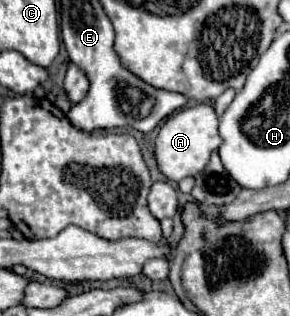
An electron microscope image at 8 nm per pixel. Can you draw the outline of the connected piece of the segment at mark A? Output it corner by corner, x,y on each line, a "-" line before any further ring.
194,105
184,107
176,111
174,115
164,121
164,125
158,131
158,137
154,141
154,157
158,163
158,169
166,175
170,181
180,181
184,177
196,175
206,167
210,153
220,147
222,139
218,135
218,115
212,105

